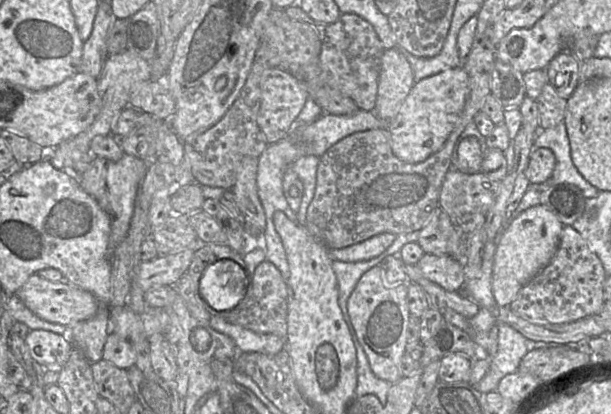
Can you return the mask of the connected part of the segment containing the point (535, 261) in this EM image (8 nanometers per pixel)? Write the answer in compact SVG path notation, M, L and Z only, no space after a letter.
M541 204L527 208L514 218L503 233L494 255L492 291L499 306L509 306L520 289L550 262L564 226Z

